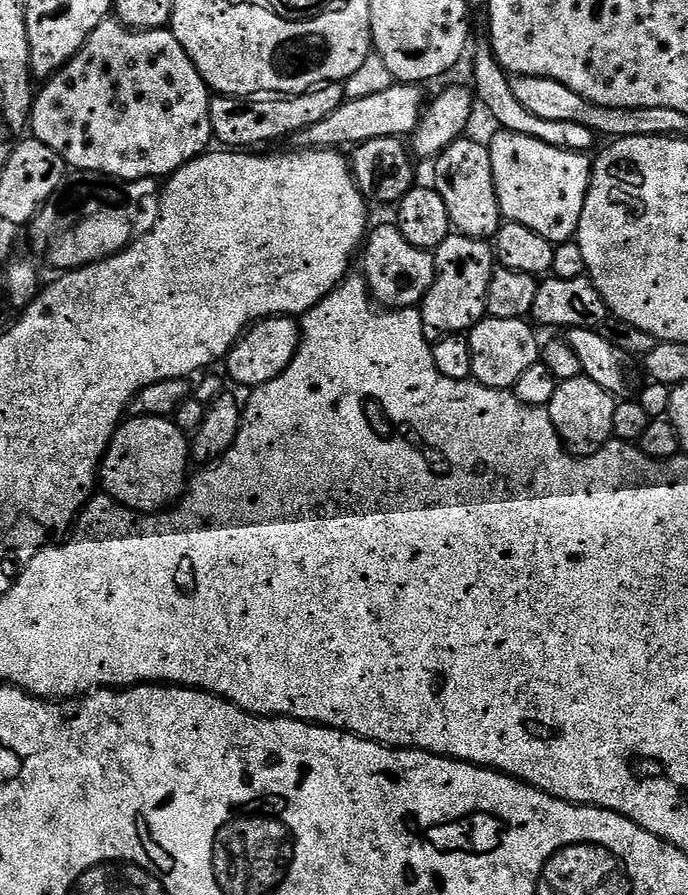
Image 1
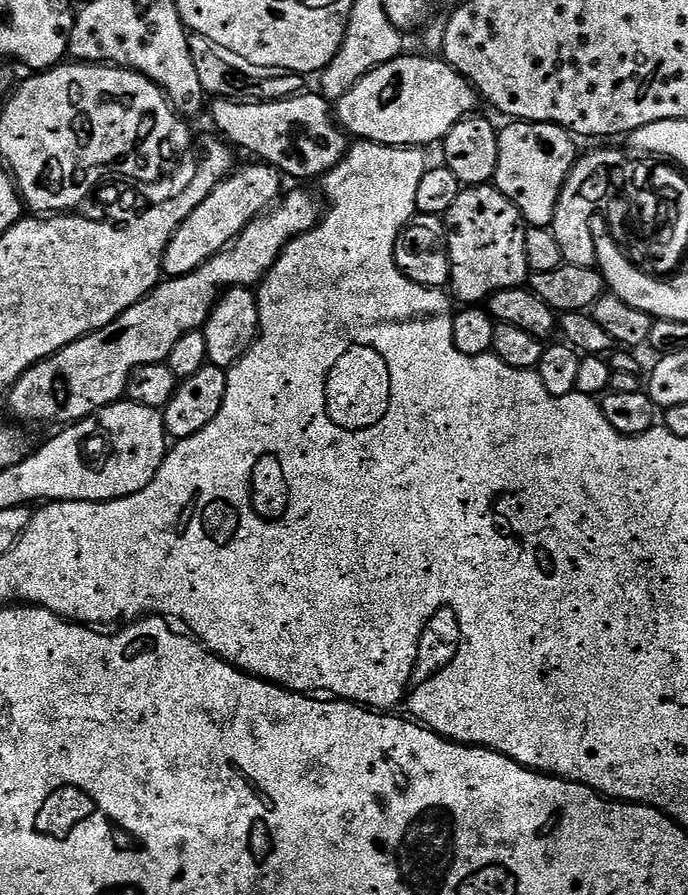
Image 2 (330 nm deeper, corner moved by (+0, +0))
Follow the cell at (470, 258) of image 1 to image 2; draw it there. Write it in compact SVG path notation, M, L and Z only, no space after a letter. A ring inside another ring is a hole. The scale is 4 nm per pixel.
M491 183L465 187L446 213L446 223L452 259L450 292L461 305L479 305L496 292L519 288L529 279L524 215Z

